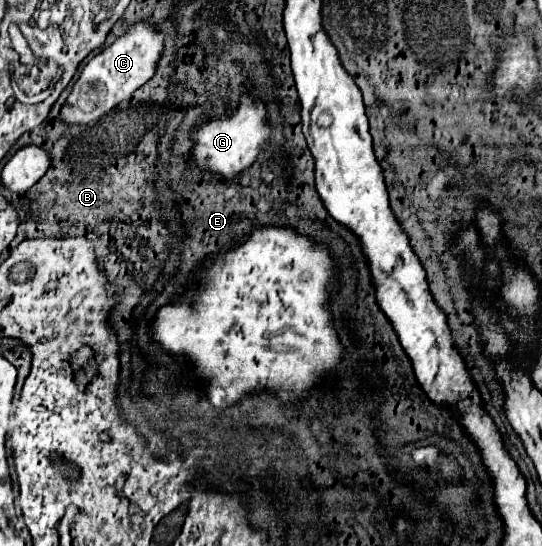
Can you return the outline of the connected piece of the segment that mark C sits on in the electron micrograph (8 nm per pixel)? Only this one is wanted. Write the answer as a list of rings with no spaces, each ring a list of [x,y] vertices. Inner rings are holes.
[[[144,21],[132,25],[126,35],[118,37],[110,47],[106,47],[86,63],[66,103],[60,107],[58,119],[66,125],[88,125],[92,121],[98,121],[108,111],[118,107],[124,99],[130,99],[132,93],[154,75],[160,53],[162,35]]]

